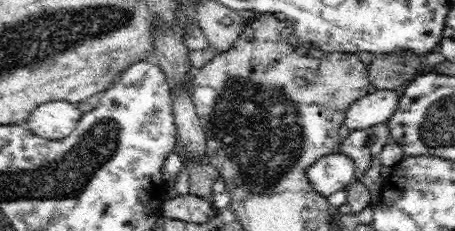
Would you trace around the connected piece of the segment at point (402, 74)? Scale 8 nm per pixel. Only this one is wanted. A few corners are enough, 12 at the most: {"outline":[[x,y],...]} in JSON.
{"outline":[[412,49],[376,53],[369,81],[380,90],[401,90],[431,71]]}

